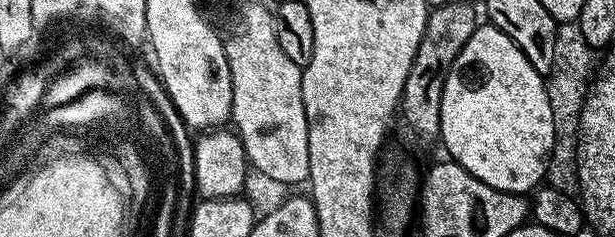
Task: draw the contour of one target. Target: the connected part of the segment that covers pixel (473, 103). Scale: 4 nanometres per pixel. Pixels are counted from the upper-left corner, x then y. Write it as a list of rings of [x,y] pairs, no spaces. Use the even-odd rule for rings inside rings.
[[[490,22],[476,28],[473,38],[465,42],[447,75],[441,98],[438,139],[447,147],[451,155],[448,157],[469,170],[473,178],[485,182],[485,186],[502,192],[527,194],[544,183],[555,140],[544,77],[531,65],[529,58],[521,54],[509,34],[497,30]]]

